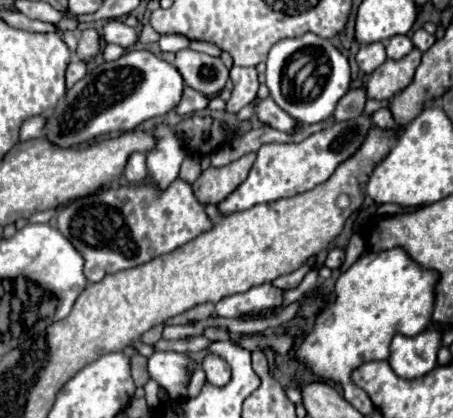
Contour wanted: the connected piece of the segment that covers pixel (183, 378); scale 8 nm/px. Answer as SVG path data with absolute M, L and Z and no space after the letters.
M156 351L148 361L148 373L172 399L186 399L186 387L196 363L176 351Z

